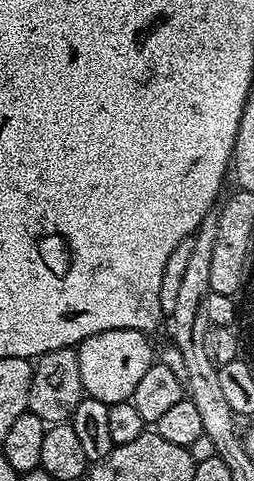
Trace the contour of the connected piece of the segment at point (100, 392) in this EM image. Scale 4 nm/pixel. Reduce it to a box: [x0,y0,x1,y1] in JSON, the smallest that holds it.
[76,329,155,405]

